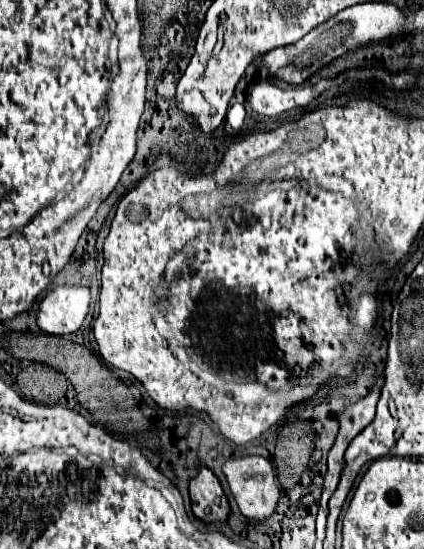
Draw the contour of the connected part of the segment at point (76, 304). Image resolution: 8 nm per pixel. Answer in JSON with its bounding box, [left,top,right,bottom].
[37,286,89,336]

